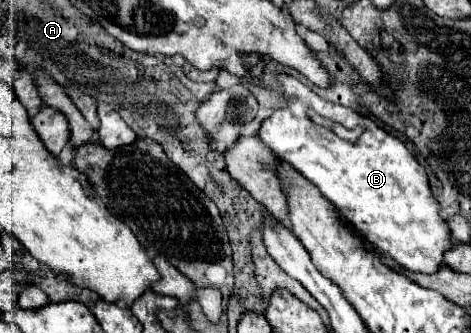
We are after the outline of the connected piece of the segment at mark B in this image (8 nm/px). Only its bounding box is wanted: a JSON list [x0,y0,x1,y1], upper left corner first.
[259,74,453,274]

